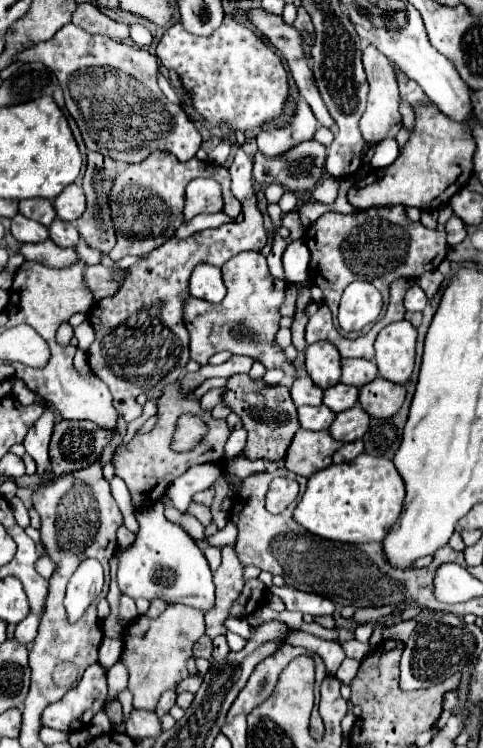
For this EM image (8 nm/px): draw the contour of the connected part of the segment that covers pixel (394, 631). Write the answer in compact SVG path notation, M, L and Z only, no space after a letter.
M406 620L406 622L398 622L396 626L392 626L392 628L386 628L386 632L384 632L384 638L390 638L390 636L396 636L396 640L406 640L410 634L412 634L412 630L416 628L416 622L414 620Z

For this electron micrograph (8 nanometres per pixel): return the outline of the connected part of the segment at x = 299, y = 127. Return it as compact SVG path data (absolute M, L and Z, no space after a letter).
M296 100L296 110L286 126L280 128L262 128L256 136L258 148L264 154L284 154L290 150L290 146L296 146L298 142L304 142L306 138L312 138L318 128L318 120L306 100Z

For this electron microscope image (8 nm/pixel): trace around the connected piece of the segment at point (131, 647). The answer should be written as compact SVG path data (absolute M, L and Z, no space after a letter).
M168 604L158 616L138 616L124 630L124 650L120 662L128 668L128 690L134 694L136 710L154 710L162 692L174 688L188 676L186 662L192 658L192 646L204 634L204 614L184 604Z

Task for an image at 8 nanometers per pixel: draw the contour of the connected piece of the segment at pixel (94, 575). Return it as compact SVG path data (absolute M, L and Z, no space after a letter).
M94 558L82 560L78 570L68 582L68 592L66 592L66 618L68 622L78 622L80 616L86 612L86 608L92 604L96 596L100 596L104 584L102 576L102 566Z

